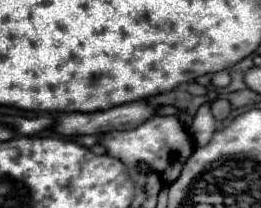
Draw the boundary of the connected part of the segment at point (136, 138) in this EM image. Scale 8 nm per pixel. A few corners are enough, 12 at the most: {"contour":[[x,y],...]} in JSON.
{"contour":[[154,115],[98,143],[136,173],[140,163],[164,185],[196,149],[178,115]]}

